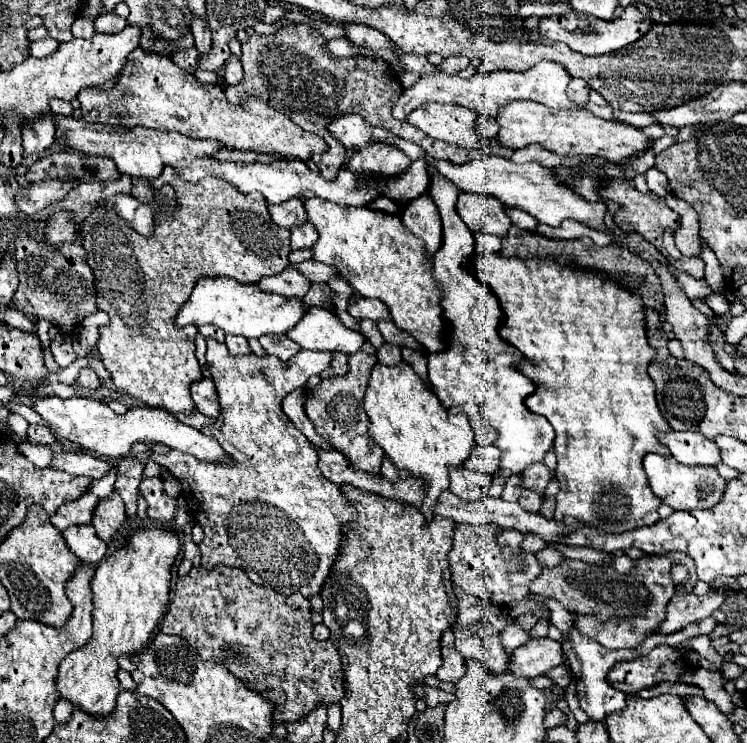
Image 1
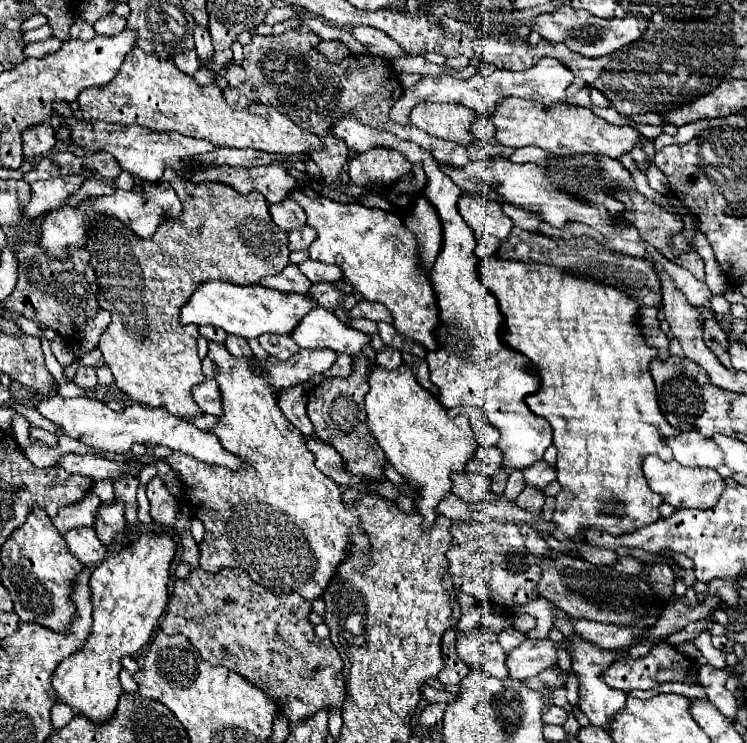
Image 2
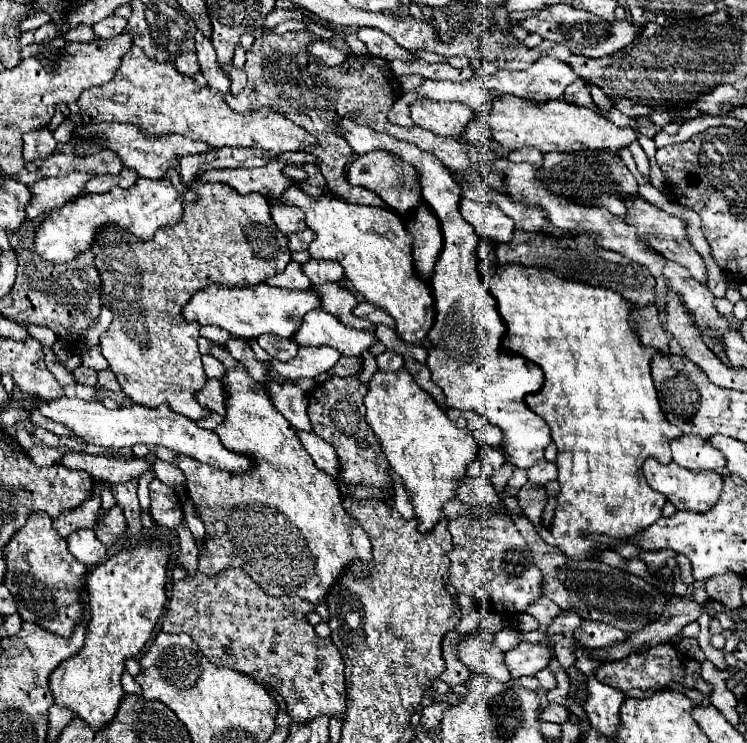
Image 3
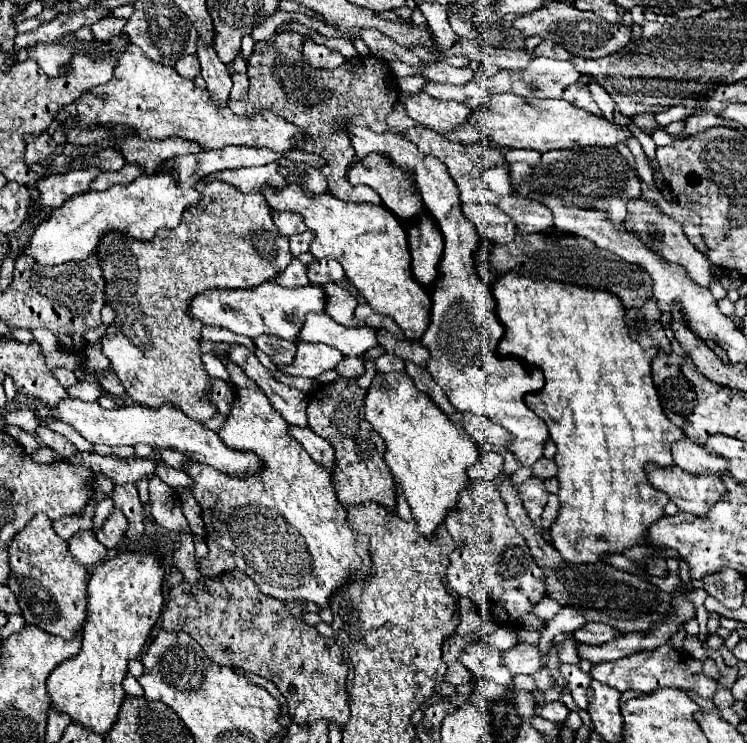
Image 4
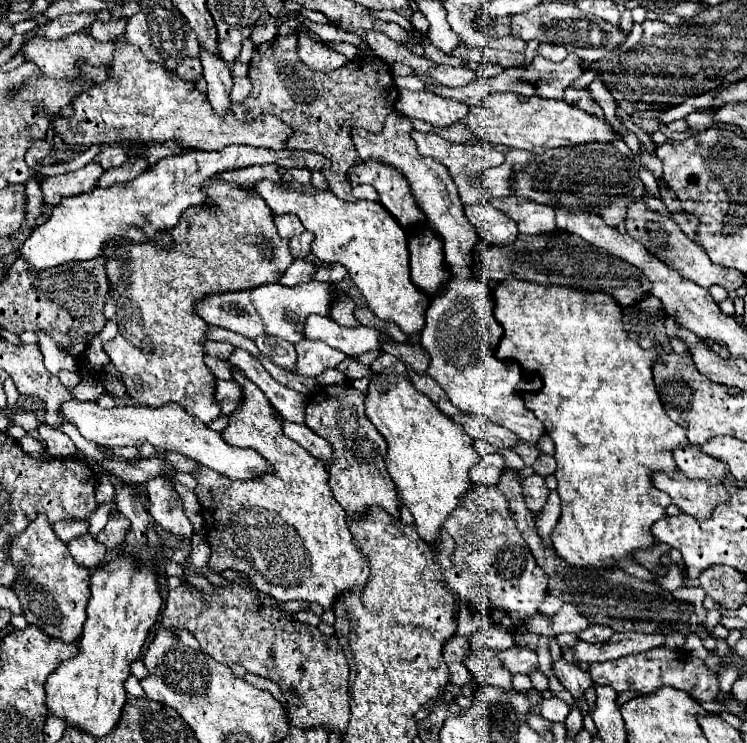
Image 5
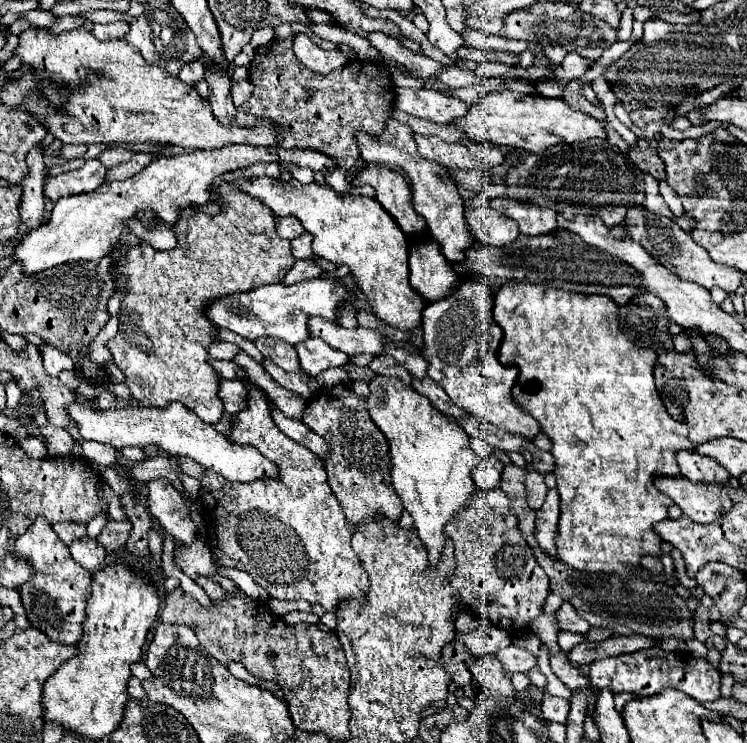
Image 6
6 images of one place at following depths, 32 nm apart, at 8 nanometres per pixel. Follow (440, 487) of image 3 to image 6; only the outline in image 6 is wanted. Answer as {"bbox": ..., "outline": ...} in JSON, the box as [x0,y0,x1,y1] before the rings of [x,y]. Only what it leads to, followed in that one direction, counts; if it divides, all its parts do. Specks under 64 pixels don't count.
{"bbox":[366,376,480,564],"outline":[[[376,376],[370,382],[370,396],[366,400],[366,410],[372,416],[374,424],[388,438],[392,458],[392,486],[398,498],[402,500],[404,510],[408,510],[414,520],[414,530],[418,532],[420,540],[428,550],[430,564],[438,564],[442,550],[446,546],[446,524],[450,524],[456,518],[458,510],[468,508],[472,496],[476,496],[472,470],[480,464],[480,456],[470,448],[468,434],[460,426],[450,424],[436,408],[430,406],[430,402],[424,396],[404,386],[398,378]]]}

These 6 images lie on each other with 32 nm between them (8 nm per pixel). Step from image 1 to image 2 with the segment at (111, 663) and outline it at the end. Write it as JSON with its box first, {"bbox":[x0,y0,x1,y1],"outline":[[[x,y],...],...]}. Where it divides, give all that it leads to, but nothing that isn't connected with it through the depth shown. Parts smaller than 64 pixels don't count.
{"bbox":[52,534,176,724],"outline":[[[142,534],[130,548],[120,550],[118,554],[112,554],[106,558],[102,564],[98,564],[90,576],[90,592],[92,592],[92,632],[84,644],[82,650],[76,654],[68,656],[54,672],[52,676],[52,686],[56,692],[58,702],[68,704],[76,714],[88,718],[92,724],[104,724],[106,720],[112,718],[118,706],[118,698],[122,696],[122,686],[118,680],[118,674],[122,670],[122,658],[124,656],[134,656],[142,646],[150,640],[152,630],[158,626],[158,620],[166,608],[168,602],[168,568],[176,552],[176,542],[162,534]]]}

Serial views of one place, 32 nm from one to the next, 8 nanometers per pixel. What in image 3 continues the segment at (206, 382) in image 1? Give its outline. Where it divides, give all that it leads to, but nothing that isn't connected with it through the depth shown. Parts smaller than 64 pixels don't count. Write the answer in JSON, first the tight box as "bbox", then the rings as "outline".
{"bbox":[200,378,228,416],"outline":[[[210,378],[208,384],[204,386],[204,392],[200,394],[200,402],[208,404],[208,408],[212,408],[212,412],[224,416],[226,404],[228,404],[228,392],[226,392],[224,384],[218,378]]]}

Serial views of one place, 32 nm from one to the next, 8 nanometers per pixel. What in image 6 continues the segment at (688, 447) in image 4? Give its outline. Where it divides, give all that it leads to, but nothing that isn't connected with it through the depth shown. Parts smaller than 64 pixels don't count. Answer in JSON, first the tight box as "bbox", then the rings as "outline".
{"bbox":[676,452,728,484],"outline":[[[678,452],[676,460],[682,474],[694,484],[728,484],[728,472],[724,472],[724,468],[716,464],[716,460],[708,460],[698,452]]]}

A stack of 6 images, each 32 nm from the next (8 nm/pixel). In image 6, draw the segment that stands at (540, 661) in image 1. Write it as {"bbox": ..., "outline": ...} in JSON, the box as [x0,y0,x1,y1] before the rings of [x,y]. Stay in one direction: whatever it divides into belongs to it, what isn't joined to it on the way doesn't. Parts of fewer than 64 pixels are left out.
{"bbox":[494,646,536,674],"outline":[[[508,646],[508,648],[502,648],[500,652],[494,654],[496,660],[500,660],[504,664],[504,668],[514,674],[514,672],[526,672],[530,668],[536,666],[536,658],[524,650],[520,650],[518,646]]]}

